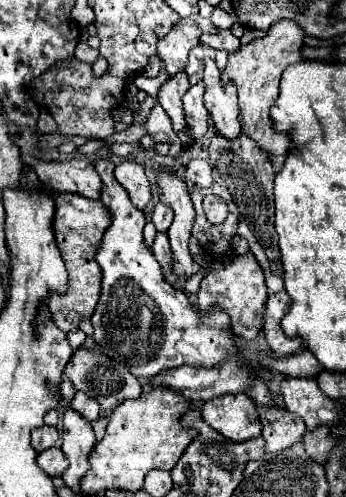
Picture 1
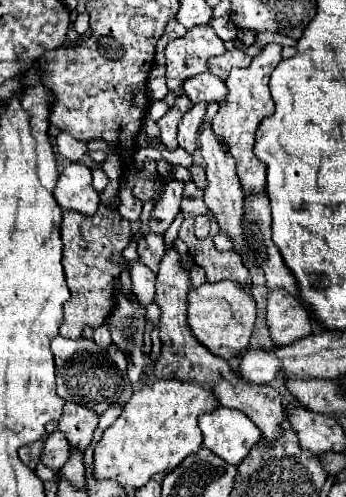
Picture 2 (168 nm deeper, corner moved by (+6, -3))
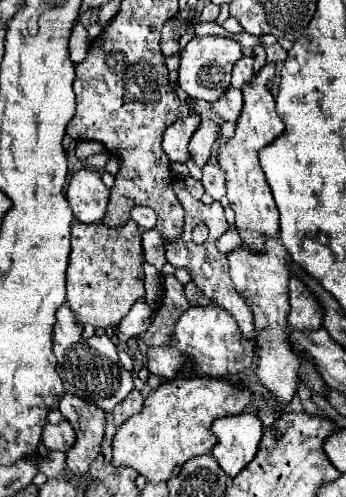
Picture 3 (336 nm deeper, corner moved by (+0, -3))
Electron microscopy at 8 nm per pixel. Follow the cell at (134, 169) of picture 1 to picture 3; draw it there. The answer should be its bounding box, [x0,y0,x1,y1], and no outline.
[132,206,156,230]

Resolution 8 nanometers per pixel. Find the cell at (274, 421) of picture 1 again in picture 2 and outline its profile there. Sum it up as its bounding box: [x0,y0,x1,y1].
[152,248,284,440]

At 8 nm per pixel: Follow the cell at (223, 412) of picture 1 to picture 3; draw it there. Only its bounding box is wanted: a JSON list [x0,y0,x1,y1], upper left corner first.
[212,412,262,478]

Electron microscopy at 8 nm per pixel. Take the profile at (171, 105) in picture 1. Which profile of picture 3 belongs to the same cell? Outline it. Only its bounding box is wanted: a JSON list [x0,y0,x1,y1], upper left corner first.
[162,112,200,162]

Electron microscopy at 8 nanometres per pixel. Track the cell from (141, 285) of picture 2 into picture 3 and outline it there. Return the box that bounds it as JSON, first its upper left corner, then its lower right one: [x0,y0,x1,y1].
[118,298,152,342]

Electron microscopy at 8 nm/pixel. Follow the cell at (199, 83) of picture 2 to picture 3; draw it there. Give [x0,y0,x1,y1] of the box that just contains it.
[210,86,242,122]

